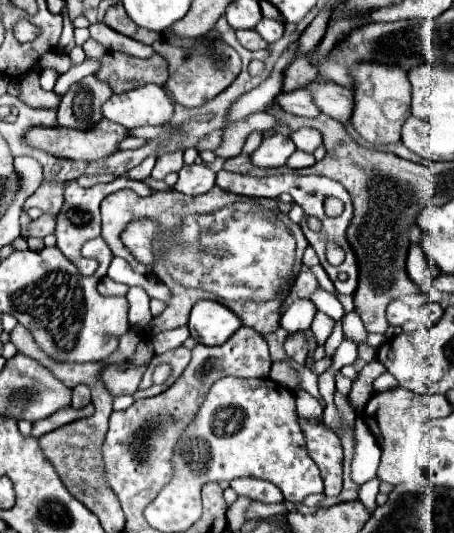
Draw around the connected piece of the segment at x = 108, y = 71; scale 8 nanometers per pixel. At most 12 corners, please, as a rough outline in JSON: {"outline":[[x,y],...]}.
{"outline":[[92,38],[82,48],[100,62],[94,76],[114,94],[150,82],[164,86],[160,54],[142,60],[106,50]]}

